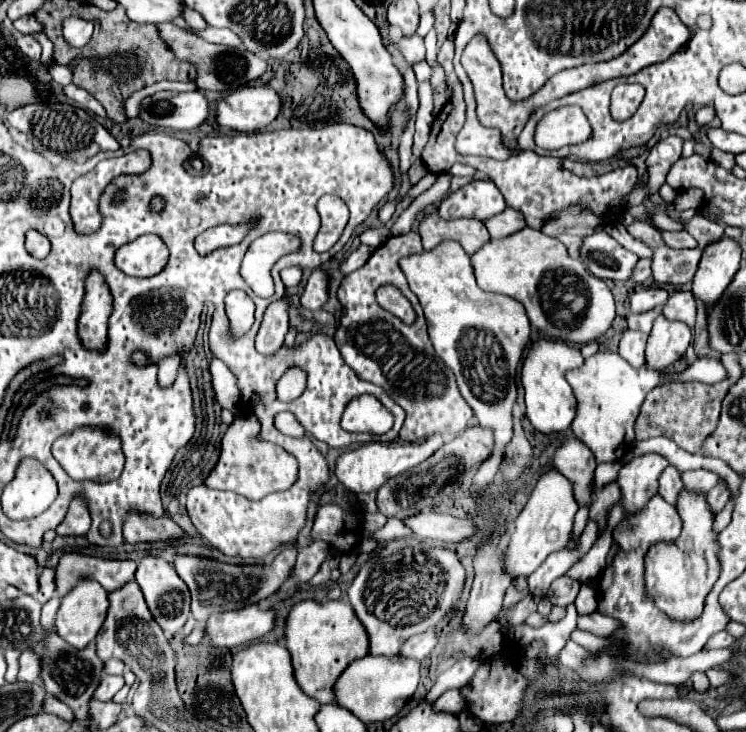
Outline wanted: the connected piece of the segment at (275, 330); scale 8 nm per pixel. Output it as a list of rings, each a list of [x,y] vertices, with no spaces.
[[[285,293],[265,311],[259,333],[255,337],[255,348],[259,353],[271,355],[279,351],[279,345],[282,347],[289,331],[289,305],[291,301]]]

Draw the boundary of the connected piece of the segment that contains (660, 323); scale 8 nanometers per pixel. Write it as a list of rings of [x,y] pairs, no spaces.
[[[659,315],[647,341],[645,367],[665,371],[669,365],[673,365],[677,359],[685,355],[691,339],[691,329],[685,323],[669,321],[663,315]]]

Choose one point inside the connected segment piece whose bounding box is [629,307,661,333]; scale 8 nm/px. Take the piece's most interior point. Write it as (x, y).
(643, 322)

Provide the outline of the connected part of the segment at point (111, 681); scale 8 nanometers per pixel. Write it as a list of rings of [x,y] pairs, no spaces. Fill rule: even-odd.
[[[103,675],[103,679],[101,679],[101,685],[99,685],[99,689],[95,691],[95,699],[99,699],[99,701],[111,701],[113,699],[113,695],[121,689],[125,685],[125,681],[123,681],[123,677],[115,677],[115,675]]]

